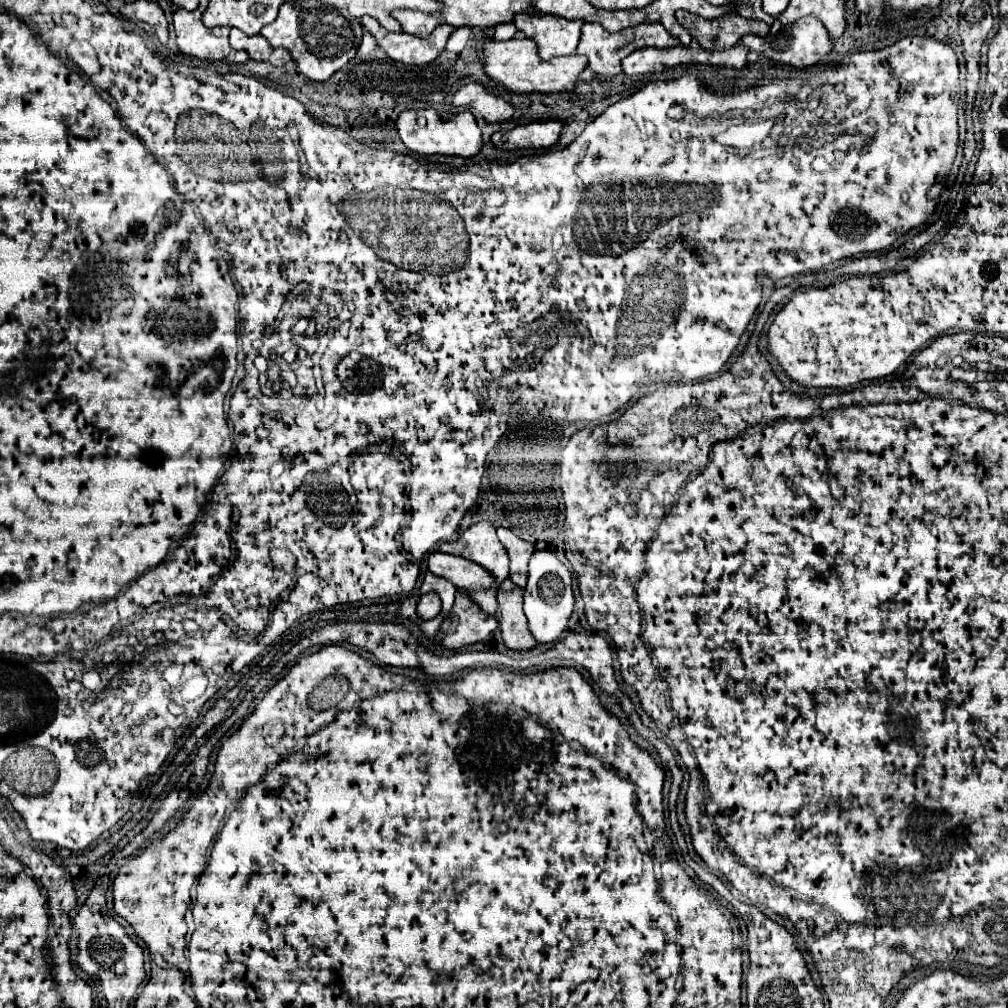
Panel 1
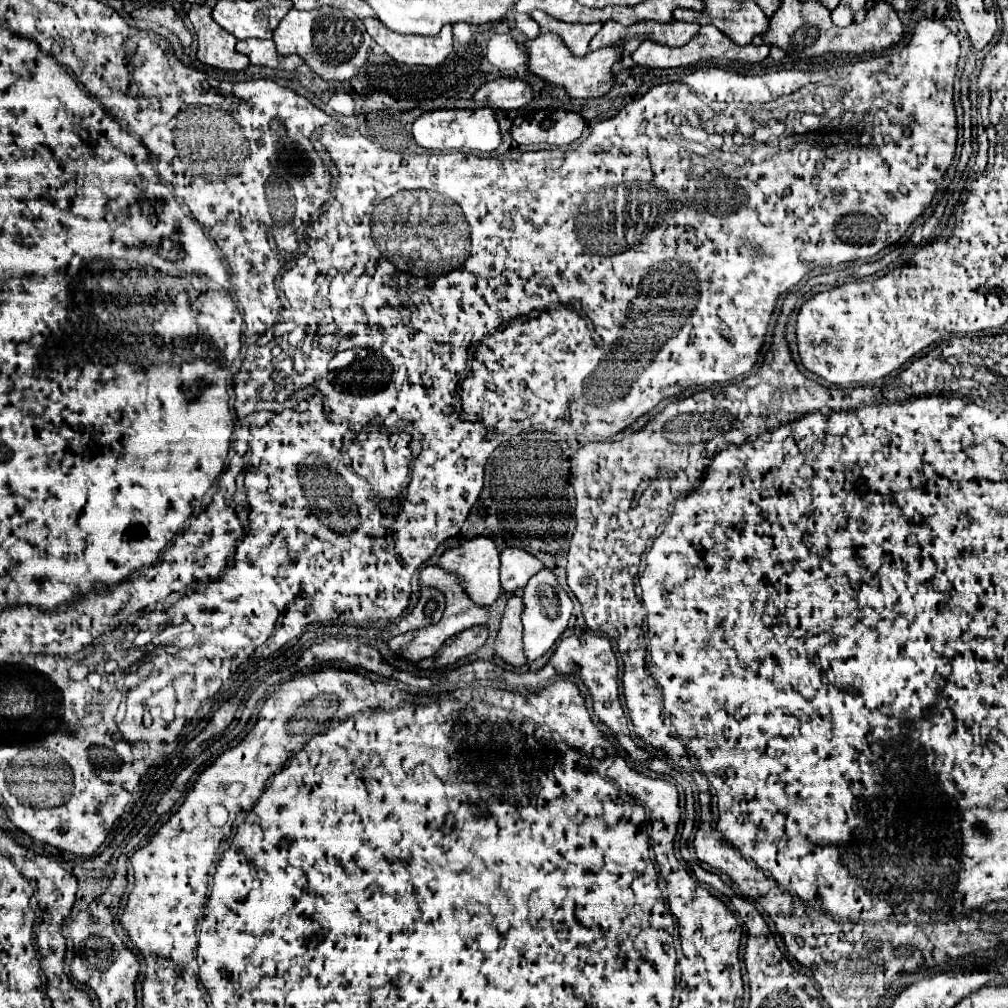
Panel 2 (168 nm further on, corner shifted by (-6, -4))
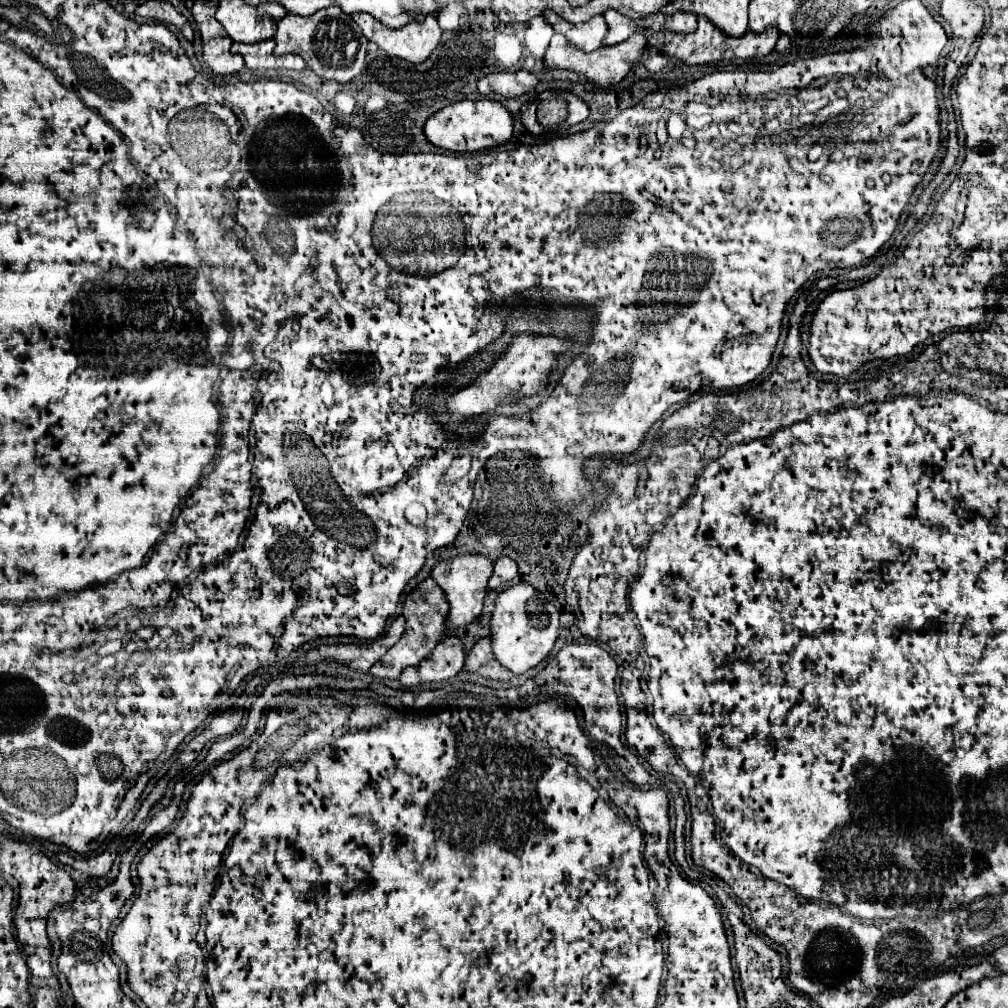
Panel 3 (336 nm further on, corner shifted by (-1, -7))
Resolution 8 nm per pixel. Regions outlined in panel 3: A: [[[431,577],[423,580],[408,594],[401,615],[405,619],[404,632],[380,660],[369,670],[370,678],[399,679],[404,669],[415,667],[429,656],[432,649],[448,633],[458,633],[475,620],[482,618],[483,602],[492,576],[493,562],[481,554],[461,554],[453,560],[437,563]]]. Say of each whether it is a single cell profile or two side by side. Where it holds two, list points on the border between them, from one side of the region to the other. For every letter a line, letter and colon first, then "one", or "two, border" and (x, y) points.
A: two, border (432, 577), (443, 593), (447, 603), (448, 611), (443, 619), (443, 626), (448, 632)

